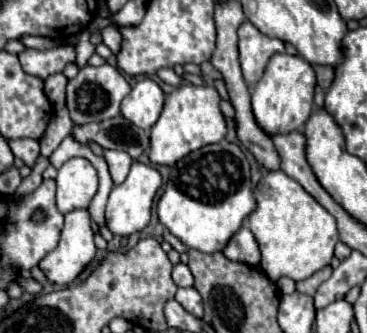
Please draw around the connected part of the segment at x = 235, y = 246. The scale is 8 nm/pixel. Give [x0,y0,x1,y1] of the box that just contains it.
[222,228,260,266]

